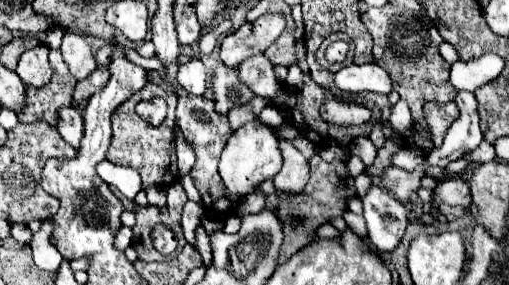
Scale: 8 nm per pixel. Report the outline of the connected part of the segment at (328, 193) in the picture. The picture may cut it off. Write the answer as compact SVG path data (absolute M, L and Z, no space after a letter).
M315 154L309 160L309 164L311 164L311 178L309 178L303 194L295 196L295 194L287 194L287 192L275 192L267 198L267 208L277 212L277 216L283 222L283 232L285 232L285 240L283 240L281 254L279 254L279 264L285 264L295 252L299 252L301 248L311 244L315 240L315 228L325 224L329 216L343 214L347 208L347 196L355 194L353 178L349 178L343 160L325 162Z

